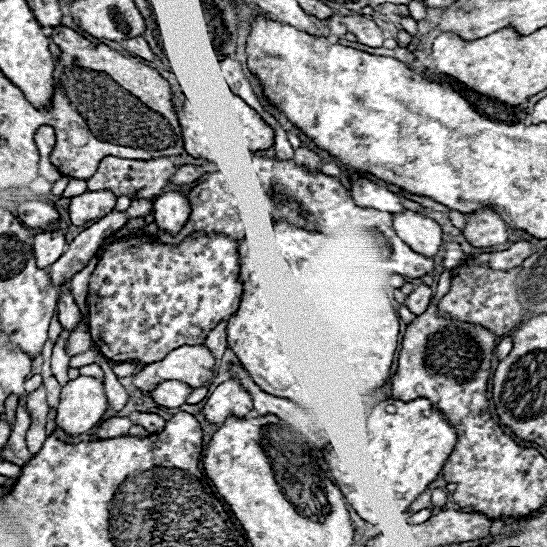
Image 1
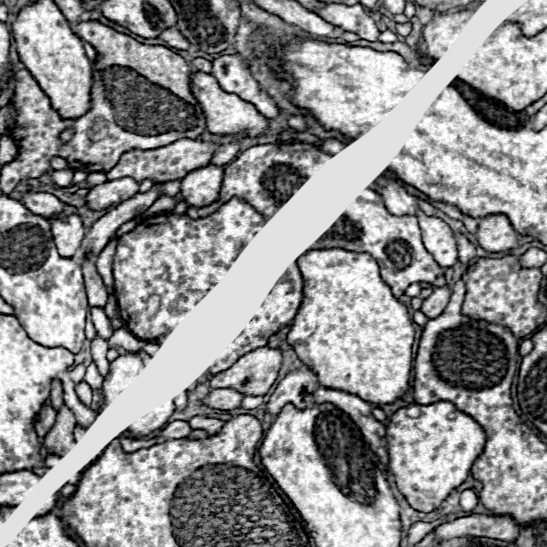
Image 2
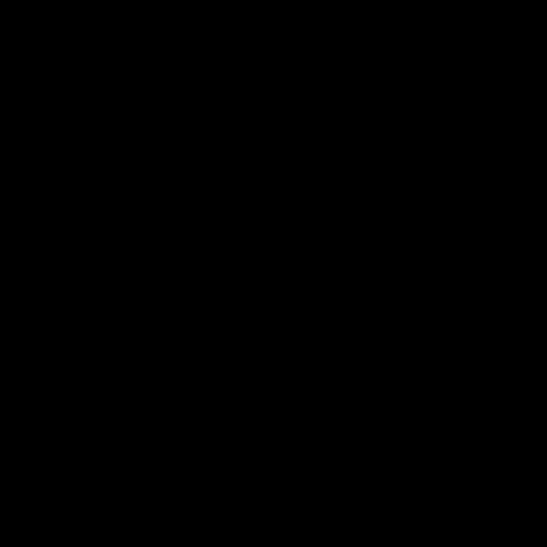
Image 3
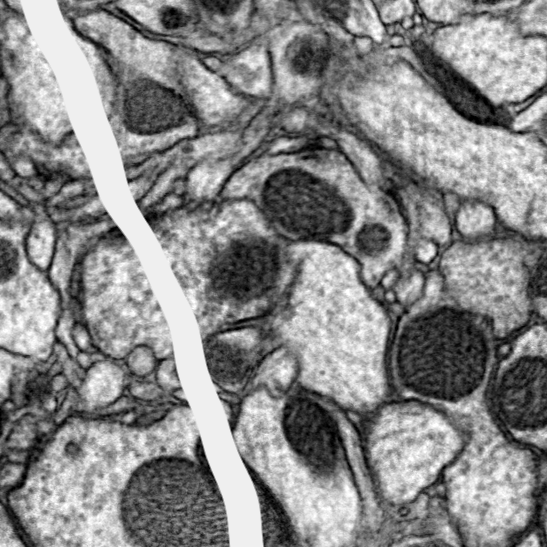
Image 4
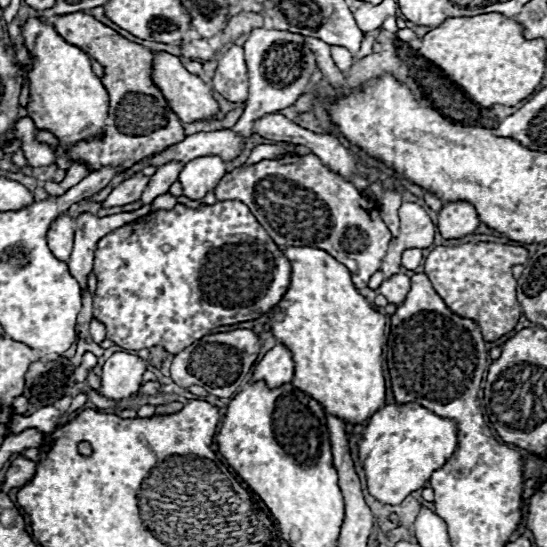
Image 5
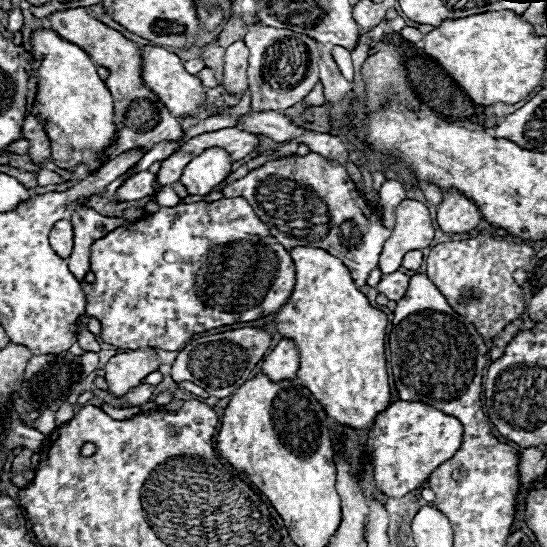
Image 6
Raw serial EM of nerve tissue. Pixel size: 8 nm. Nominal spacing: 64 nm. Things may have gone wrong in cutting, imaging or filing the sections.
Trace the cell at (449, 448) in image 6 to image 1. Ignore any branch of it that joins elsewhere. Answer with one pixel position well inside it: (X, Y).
(399, 456)

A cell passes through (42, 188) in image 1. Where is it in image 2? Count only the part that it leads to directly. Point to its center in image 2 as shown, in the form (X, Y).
(65, 177)

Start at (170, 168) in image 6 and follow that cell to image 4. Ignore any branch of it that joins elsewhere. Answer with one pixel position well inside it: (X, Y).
(166, 182)

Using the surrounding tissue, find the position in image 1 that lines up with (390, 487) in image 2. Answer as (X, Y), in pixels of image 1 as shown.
(339, 494)

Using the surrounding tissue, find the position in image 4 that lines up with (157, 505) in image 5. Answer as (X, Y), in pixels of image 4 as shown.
(145, 509)

